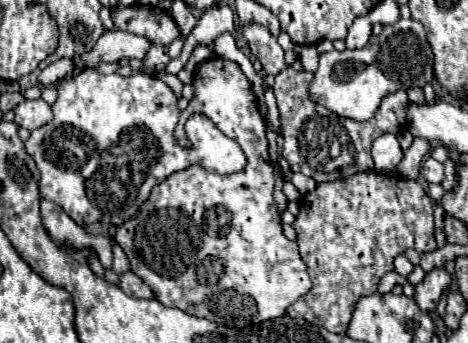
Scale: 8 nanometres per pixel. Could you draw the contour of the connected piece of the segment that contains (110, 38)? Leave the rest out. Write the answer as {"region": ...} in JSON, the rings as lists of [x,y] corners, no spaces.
{"region":[[[107,31],[101,35],[97,45],[89,53],[73,59],[77,67],[83,69],[83,67],[97,65],[101,61],[117,63],[121,59],[143,59],[149,47],[151,47],[151,41],[147,37],[133,35],[127,31]]]}

